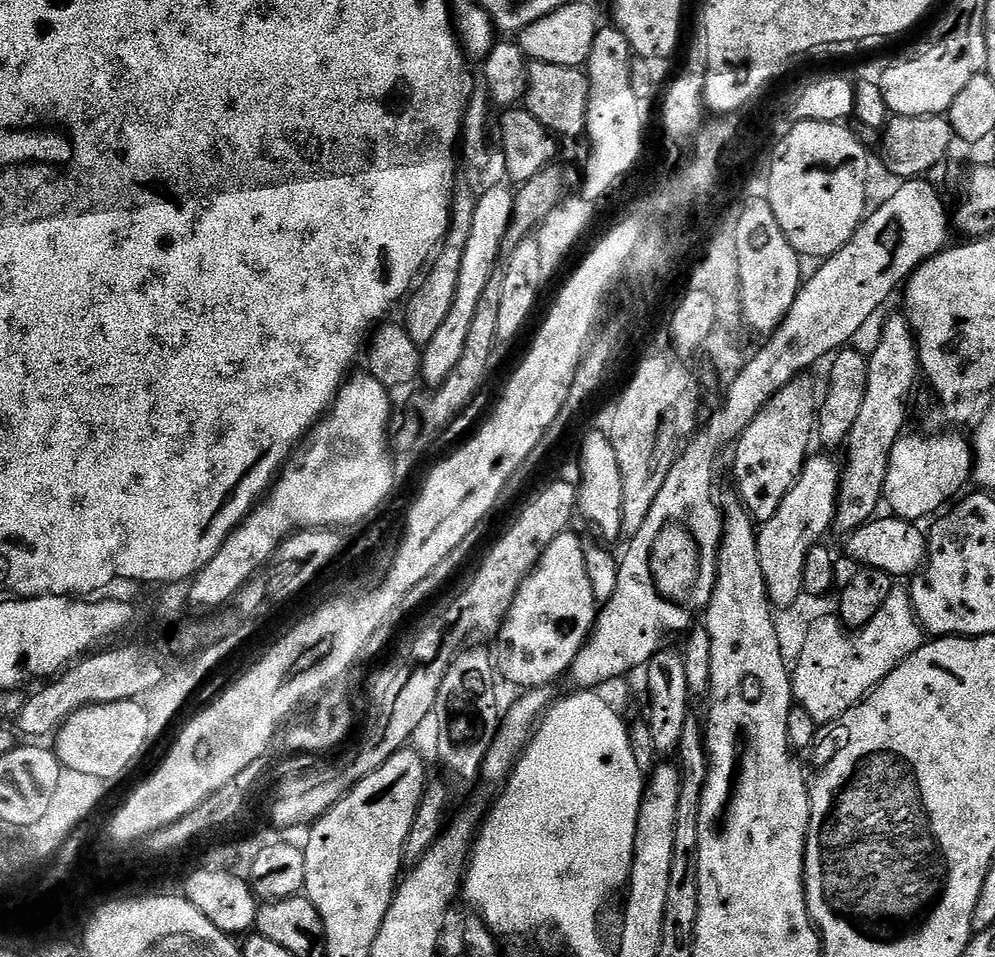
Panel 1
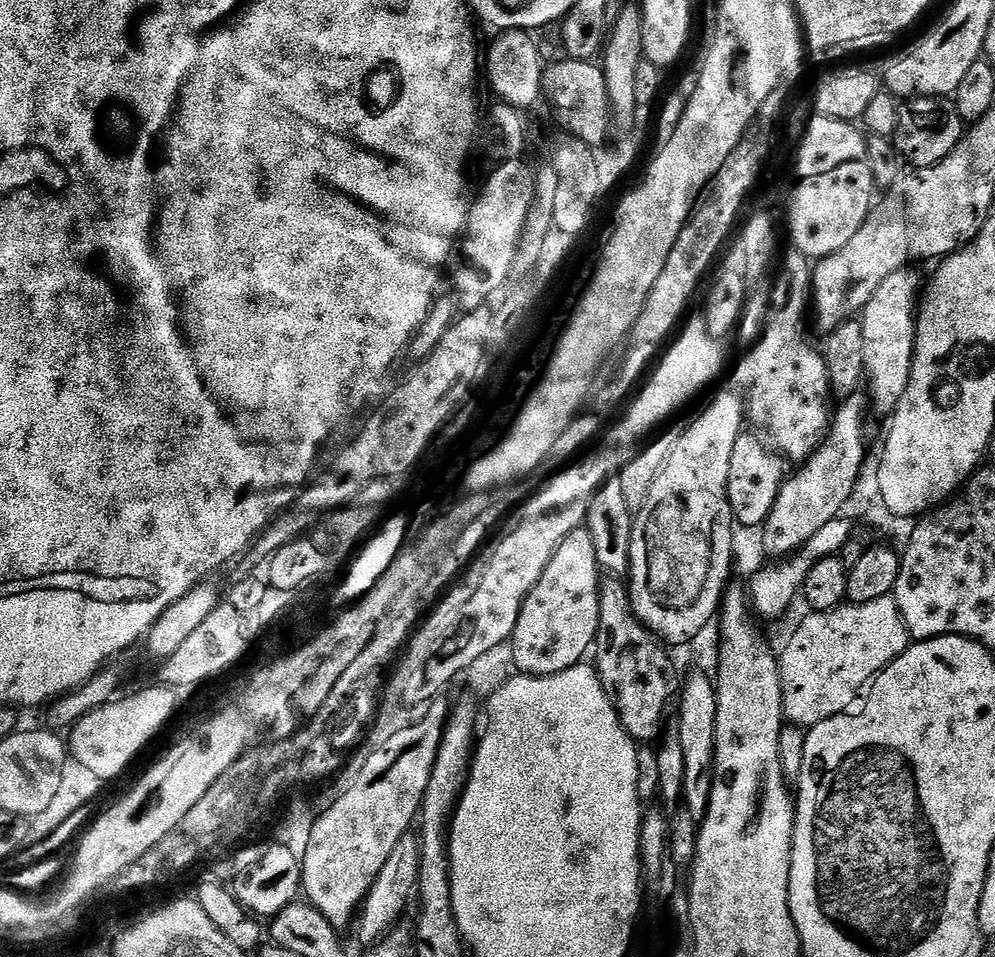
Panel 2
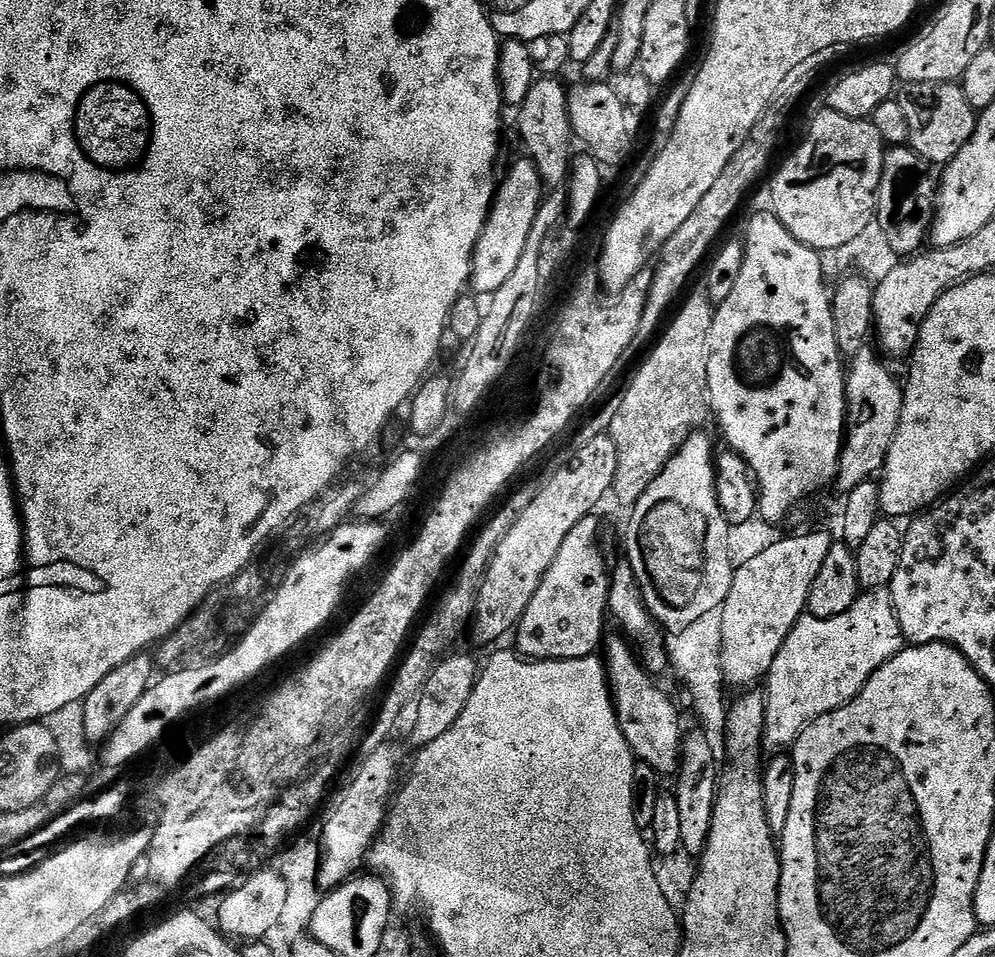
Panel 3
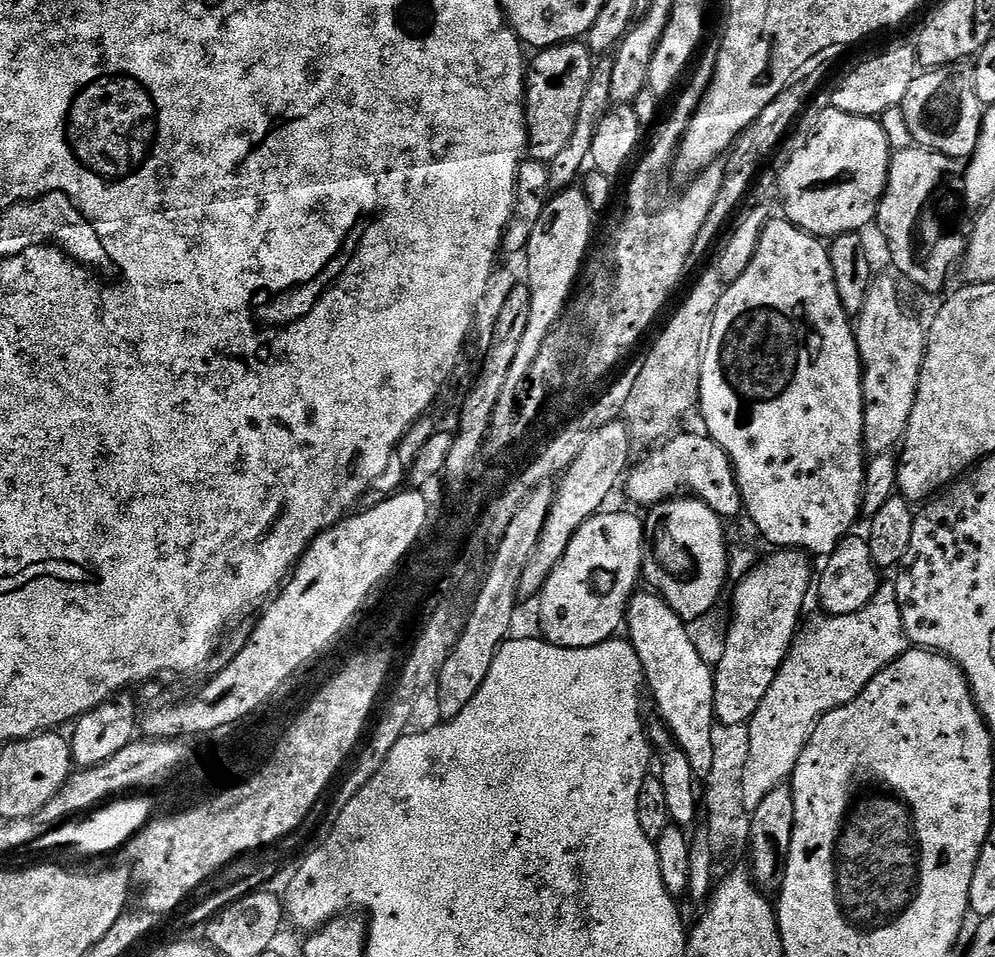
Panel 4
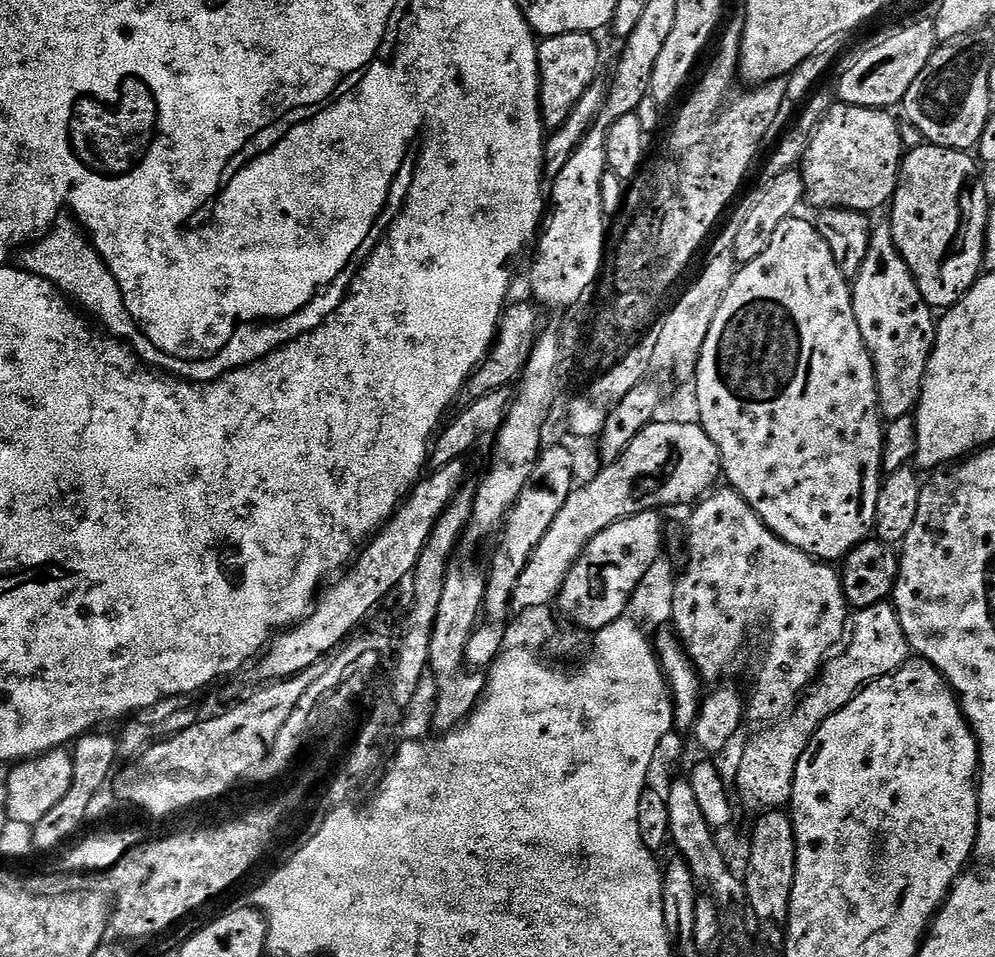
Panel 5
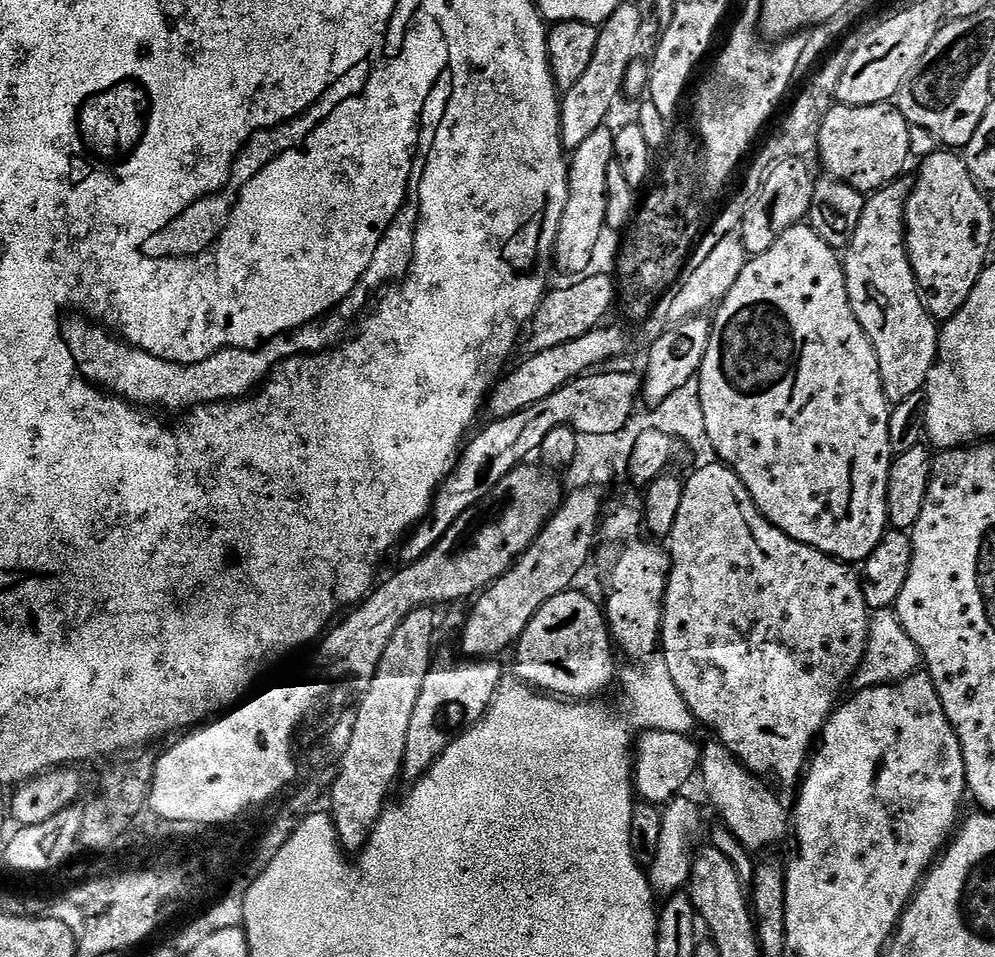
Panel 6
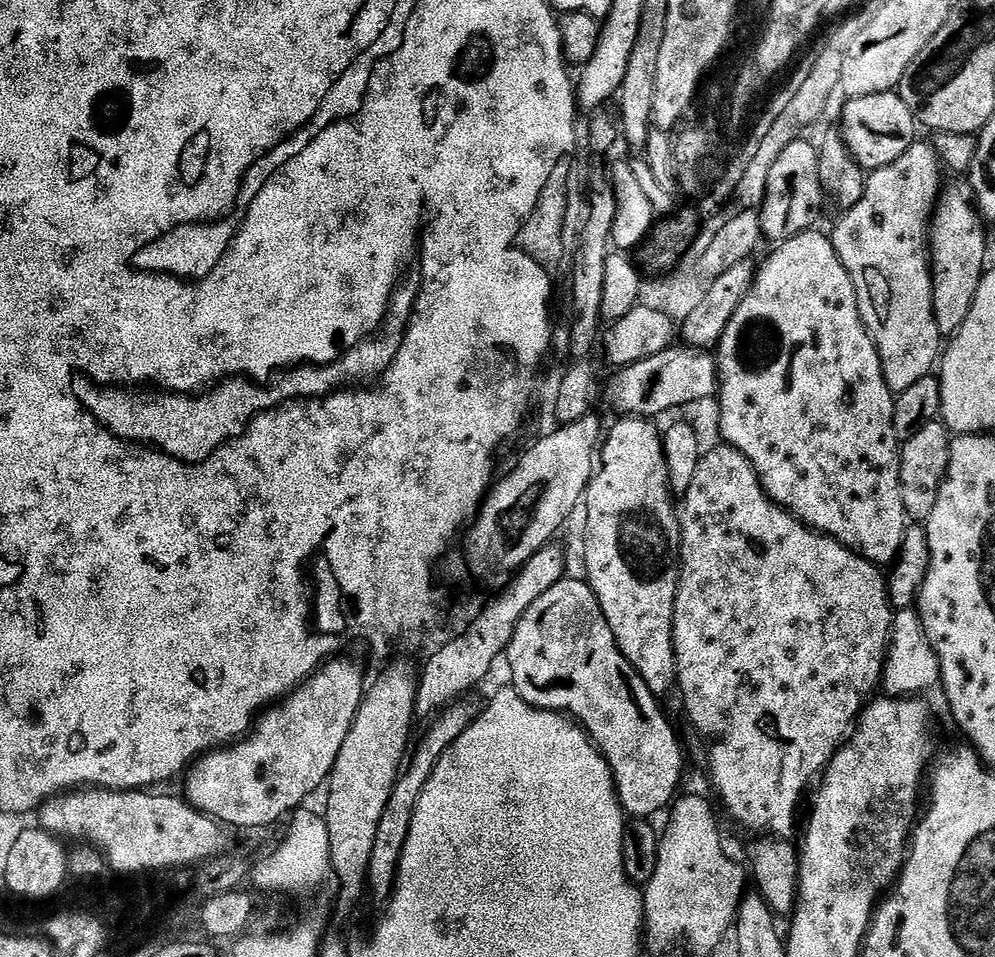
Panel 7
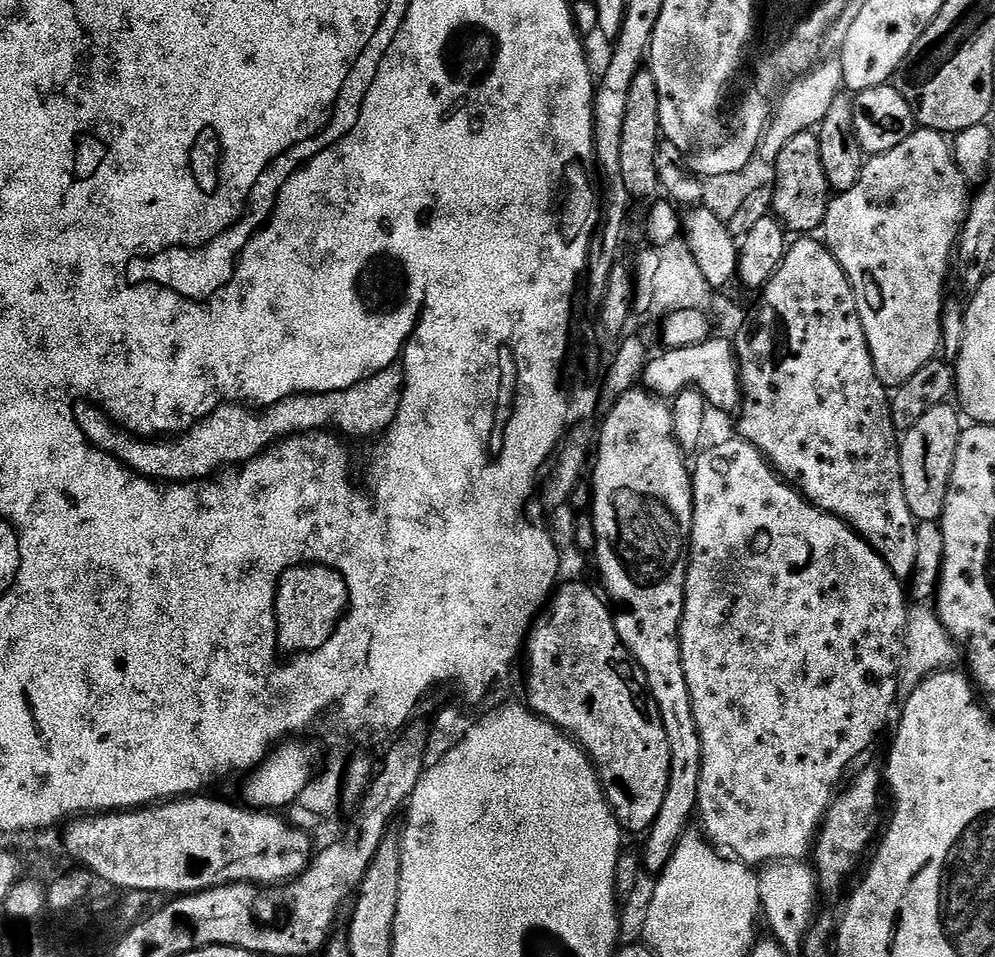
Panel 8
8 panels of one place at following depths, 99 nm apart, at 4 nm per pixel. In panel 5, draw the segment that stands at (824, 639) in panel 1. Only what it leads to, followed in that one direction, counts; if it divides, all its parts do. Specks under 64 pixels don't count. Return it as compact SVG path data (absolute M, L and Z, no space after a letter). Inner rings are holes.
M885 602L859 609L851 617L850 635L842 650L837 651L825 663L798 706L792 709L787 718L757 731L760 733L753 740L751 738L747 741L740 768L734 777L734 788L736 784L743 806L750 812L755 811L754 813L787 807L792 799L796 767L818 726L826 722L830 714L842 710L842 706L846 706L846 702L850 702L865 684L889 676L908 659L908 639L902 630L895 604Z

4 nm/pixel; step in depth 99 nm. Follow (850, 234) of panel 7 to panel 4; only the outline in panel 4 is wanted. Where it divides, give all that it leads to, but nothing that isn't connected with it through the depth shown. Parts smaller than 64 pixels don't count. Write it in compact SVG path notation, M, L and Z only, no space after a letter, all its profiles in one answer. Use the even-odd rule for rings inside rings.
M877 275L866 294L866 306L862 306L860 315L855 317L854 331L864 373L864 451L891 453L903 441L914 410L924 361L926 328L904 305L899 286L888 276Z

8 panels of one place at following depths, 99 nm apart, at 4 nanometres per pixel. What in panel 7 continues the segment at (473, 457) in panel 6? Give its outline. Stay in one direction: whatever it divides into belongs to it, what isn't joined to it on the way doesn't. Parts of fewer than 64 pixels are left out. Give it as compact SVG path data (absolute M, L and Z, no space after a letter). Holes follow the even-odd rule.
M687 346L670 347L662 354L628 364L615 374L612 385L607 385L606 396L612 399L613 410L620 412L616 414L624 418L657 418L671 408L683 409L698 399L715 397L718 392L715 355Z

